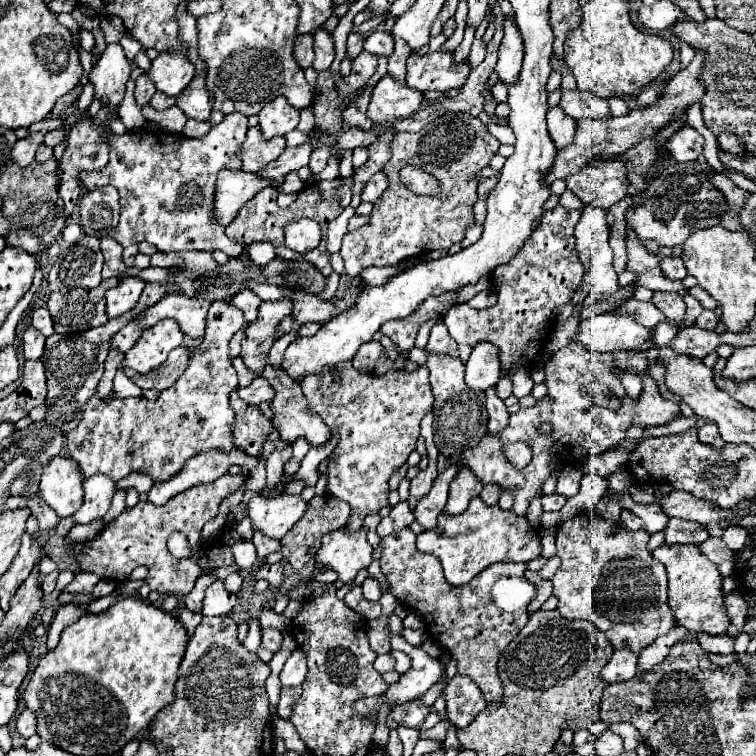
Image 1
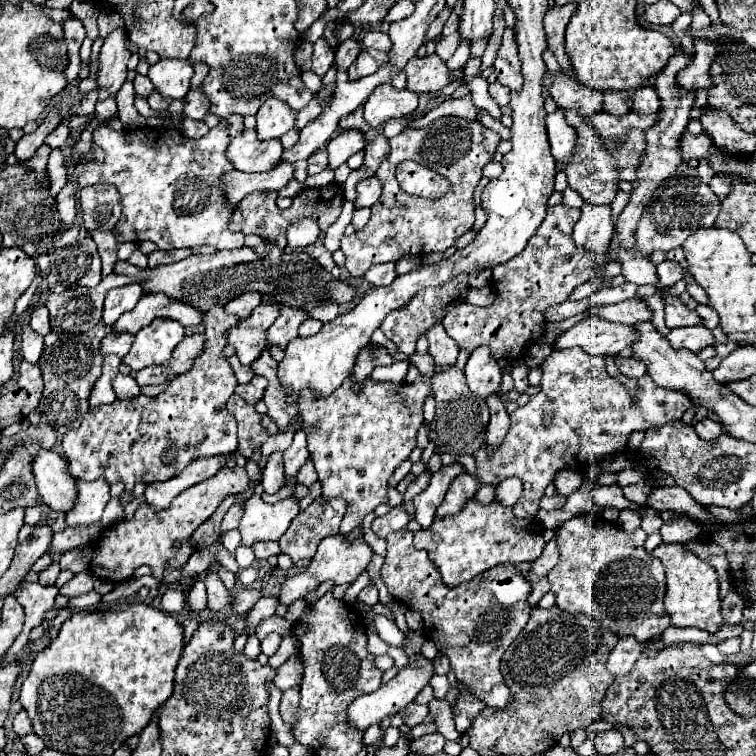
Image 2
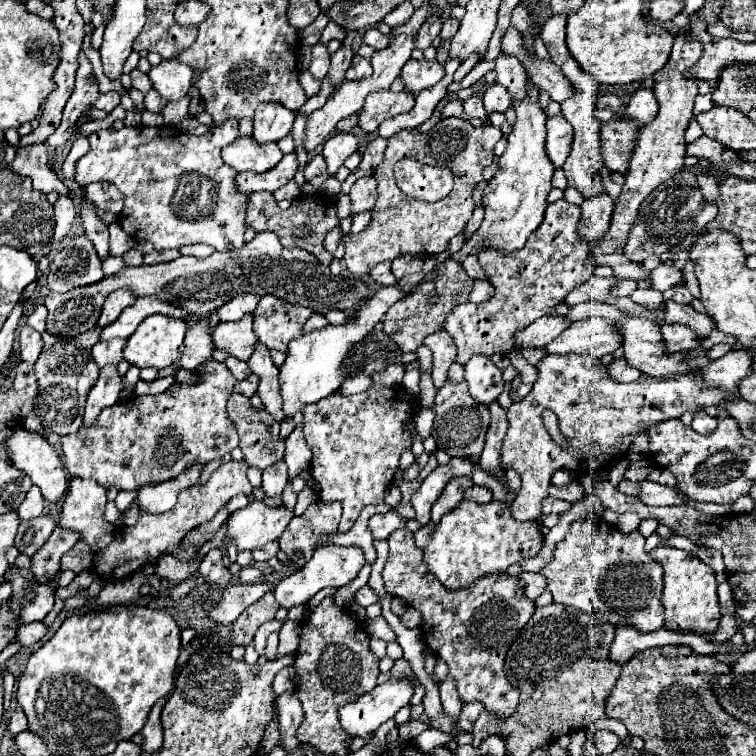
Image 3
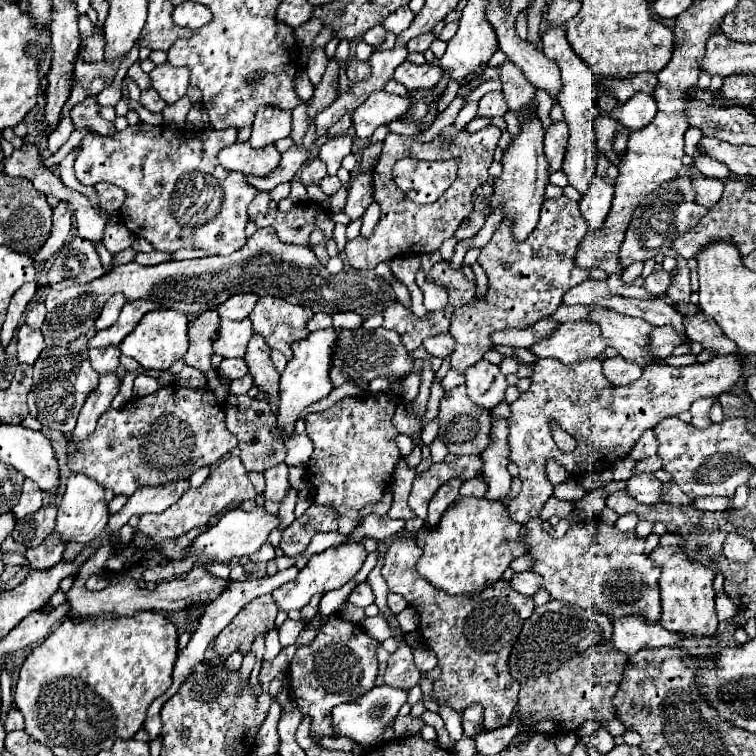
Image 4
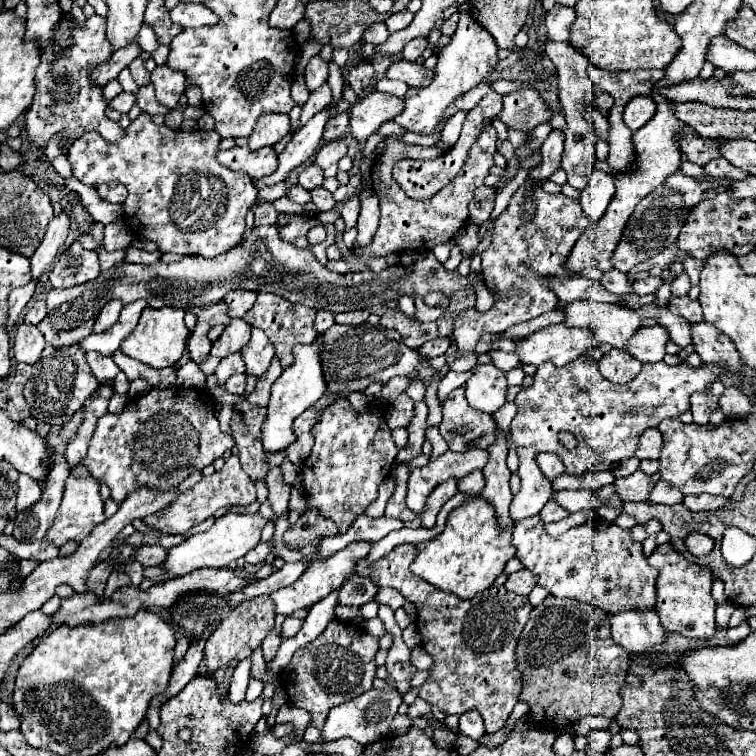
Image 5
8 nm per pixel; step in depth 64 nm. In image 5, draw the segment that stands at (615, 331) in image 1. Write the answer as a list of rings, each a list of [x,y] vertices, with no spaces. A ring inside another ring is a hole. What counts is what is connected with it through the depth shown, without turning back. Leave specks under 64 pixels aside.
[[[554,324],[518,340],[514,354],[518,356],[520,364],[532,364],[534,368],[544,362],[564,366],[592,346],[598,346],[598,340],[588,328]]]

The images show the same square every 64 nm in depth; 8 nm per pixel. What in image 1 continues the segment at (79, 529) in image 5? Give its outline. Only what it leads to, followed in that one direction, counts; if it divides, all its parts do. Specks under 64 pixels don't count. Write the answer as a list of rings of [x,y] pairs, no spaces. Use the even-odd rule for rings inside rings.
[[[100,474],[86,478],[82,482],[82,488],[84,488],[84,504],[80,506],[78,512],[72,514],[72,520],[76,524],[88,524],[92,520],[100,520],[108,512],[112,496],[116,492],[114,480]]]

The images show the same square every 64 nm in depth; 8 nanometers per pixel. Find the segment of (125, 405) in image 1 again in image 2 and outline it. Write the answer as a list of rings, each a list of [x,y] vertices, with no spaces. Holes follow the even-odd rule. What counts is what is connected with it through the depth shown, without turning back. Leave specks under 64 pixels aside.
[[[222,306],[212,308],[204,316],[204,352],[190,372],[178,376],[156,398],[140,394],[122,402],[116,400],[110,406],[98,406],[84,416],[78,430],[66,432],[62,448],[70,474],[78,480],[122,482],[126,490],[132,490],[136,482],[170,480],[196,458],[232,454],[238,446],[236,420],[226,410],[226,402],[234,394],[236,376],[220,352],[226,346],[224,332],[236,326],[238,320],[224,314]]]

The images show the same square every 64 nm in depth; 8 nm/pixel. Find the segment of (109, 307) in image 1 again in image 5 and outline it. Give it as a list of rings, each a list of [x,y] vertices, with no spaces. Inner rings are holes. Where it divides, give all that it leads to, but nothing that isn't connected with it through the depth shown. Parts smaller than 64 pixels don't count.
[[[110,300],[104,310],[100,312],[100,316],[96,318],[94,322],[94,332],[104,332],[108,328],[112,328],[120,316],[120,310],[122,310],[122,302],[120,300]]]

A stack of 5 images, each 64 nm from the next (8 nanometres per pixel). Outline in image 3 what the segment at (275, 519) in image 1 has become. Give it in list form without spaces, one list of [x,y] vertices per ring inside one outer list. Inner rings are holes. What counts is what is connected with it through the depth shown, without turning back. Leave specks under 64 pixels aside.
[[[250,502],[250,506],[232,512],[224,526],[226,526],[226,534],[222,544],[218,546],[218,550],[222,554],[226,554],[228,550],[228,542],[234,540],[238,552],[244,550],[256,550],[260,546],[264,546],[270,540],[276,540],[284,528],[288,526],[288,522],[292,520],[292,512],[288,512],[284,506],[278,508],[268,508],[264,502]]]

